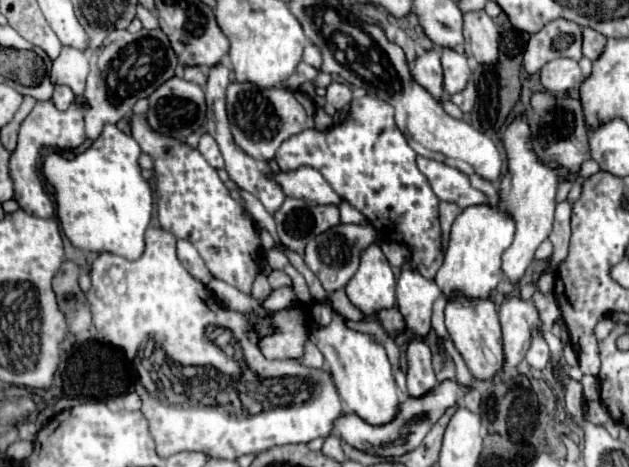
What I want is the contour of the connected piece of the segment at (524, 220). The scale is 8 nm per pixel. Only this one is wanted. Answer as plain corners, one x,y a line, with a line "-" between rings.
518,117
508,125
504,133
504,147
508,153
508,173
502,177
498,187
498,207
514,219
516,233
514,233
512,245
502,255
502,271
516,285
524,277
530,261
534,259
534,251
552,231
556,191
558,191
560,179
564,177
562,175
564,171
562,169
552,171
542,163
538,163
536,155
532,153
530,131
528,131
528,125
524,123
524,117

